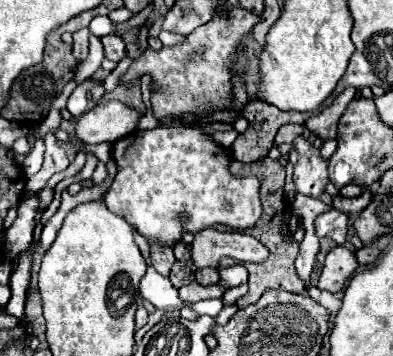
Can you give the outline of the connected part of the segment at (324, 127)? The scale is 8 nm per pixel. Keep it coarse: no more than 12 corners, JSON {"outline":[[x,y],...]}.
{"outline":[[345,88],[331,106],[305,126],[323,140],[337,136],[337,124],[357,88]]}

